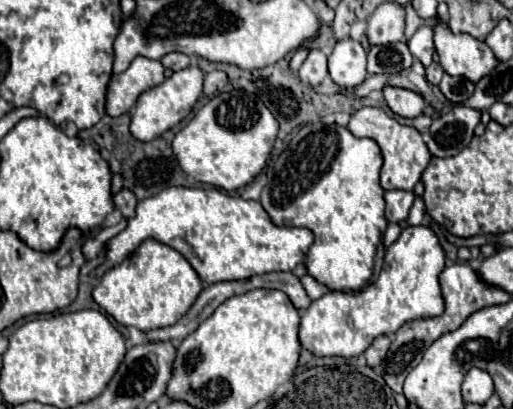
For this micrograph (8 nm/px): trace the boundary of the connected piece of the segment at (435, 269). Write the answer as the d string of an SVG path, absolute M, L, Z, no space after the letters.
M406 226L398 240L386 250L384 266L378 276L378 280L364 290L356 294L344 294L344 292L326 292L322 298L314 300L300 318L298 338L302 348L310 350L314 356L360 356L378 336L394 336L394 332L418 318L434 318L444 312L444 300L438 284L438 276L444 268L444 250L440 248L440 242L436 234L428 226Z

